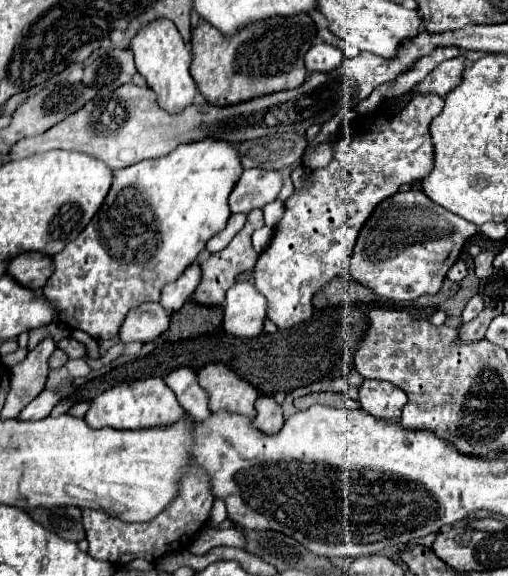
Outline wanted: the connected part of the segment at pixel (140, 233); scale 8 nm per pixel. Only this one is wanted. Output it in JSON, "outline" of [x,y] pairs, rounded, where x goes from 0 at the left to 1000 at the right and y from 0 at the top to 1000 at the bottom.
{"outline":[[[384,245],[376,252],[352,252],[344,262],[337,262],[329,273],[317,273],[317,276],[297,276],[297,280],[274,280],[258,290],[246,290],[246,293],[234,293],[222,300],[222,321],[219,321],[219,332],[215,339],[207,342],[199,363],[187,370],[187,377],[179,380],[179,387],[156,405],[152,415],[144,415],[120,439],[112,439],[104,446],[104,477],[96,481],[96,488],[89,491],[85,498],[85,516],[93,519],[93,526],[100,526],[112,540],[112,561],[128,564],[132,571],[159,571],[167,575],[171,582],[179,582],[183,589],[222,589],[234,571],[238,571],[238,561],[250,547],[254,536],[278,530],[278,526],[293,526],[293,523],[313,523],[317,516],[317,502],[321,495],[344,488],[348,481],[356,481],[356,474],[380,460],[388,453],[388,443],[404,432],[404,422],[423,408],[431,405],[435,398],[443,398],[447,391],[447,380],[455,373],[451,366],[451,352],[447,352],[447,342],[463,321],[463,314],[470,311],[470,300],[478,300],[478,290],[474,290],[474,280],[470,280],[470,266],[463,266],[463,255],[447,245]]]}

